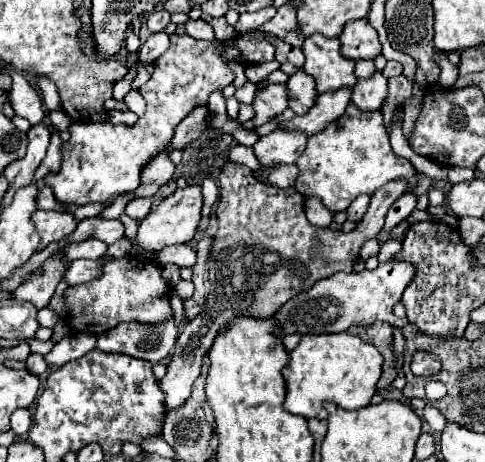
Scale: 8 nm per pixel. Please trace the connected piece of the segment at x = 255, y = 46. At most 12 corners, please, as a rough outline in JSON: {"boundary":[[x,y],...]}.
{"boundary":[[170,35],[134,127],[74,123],[44,177],[62,205],[134,191],[142,167],[226,65],[272,61],[268,41]]}

